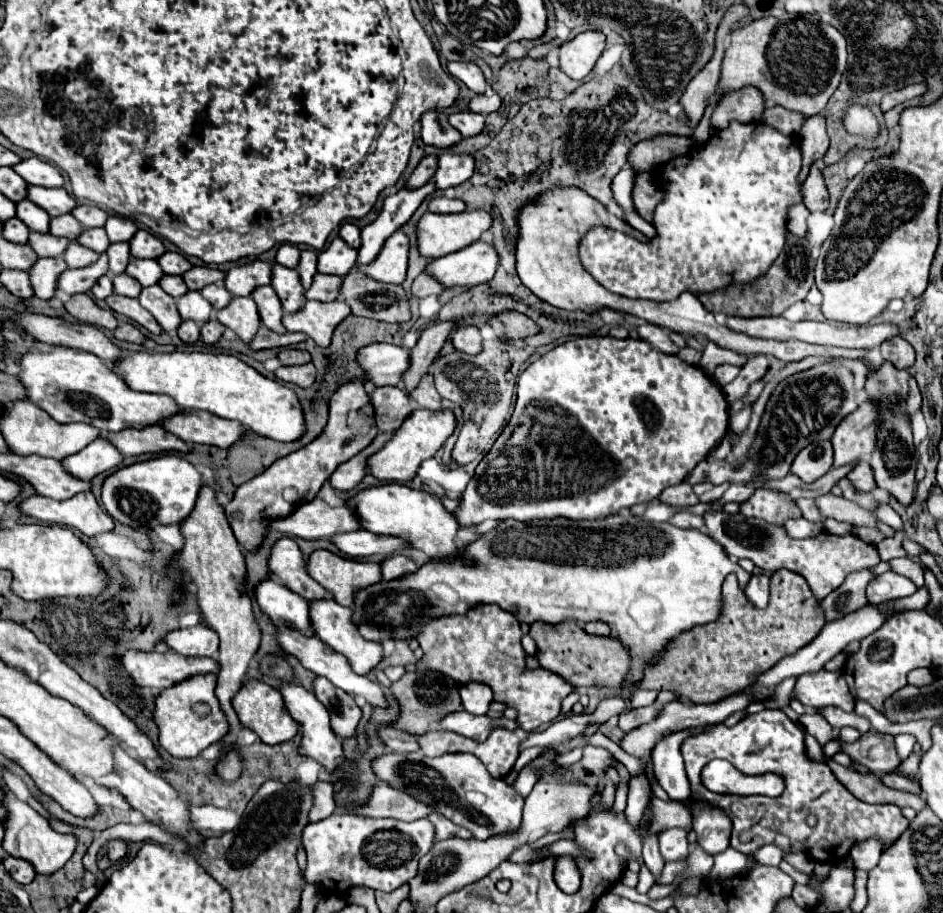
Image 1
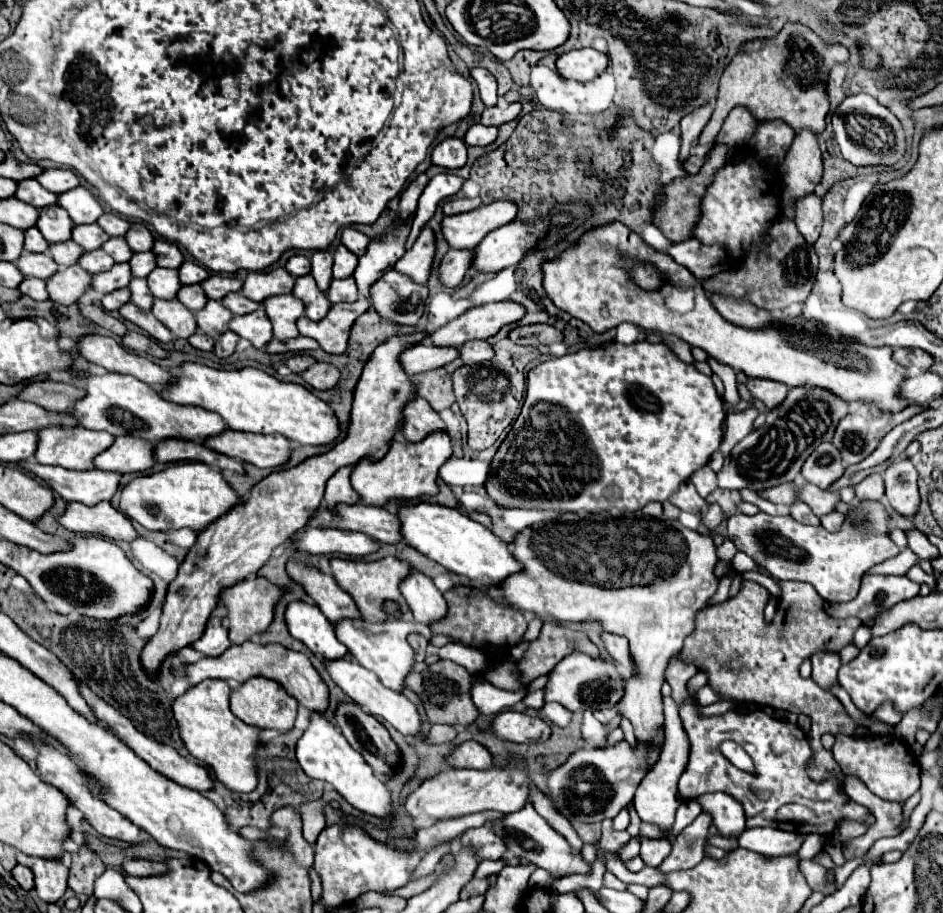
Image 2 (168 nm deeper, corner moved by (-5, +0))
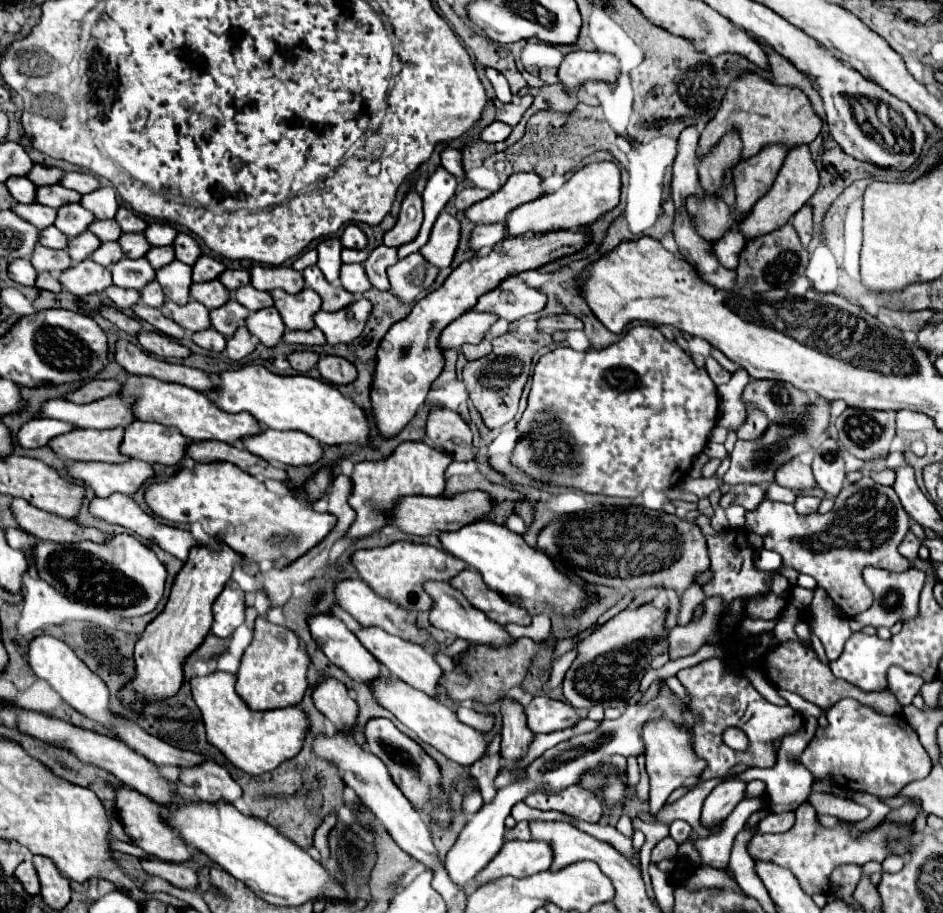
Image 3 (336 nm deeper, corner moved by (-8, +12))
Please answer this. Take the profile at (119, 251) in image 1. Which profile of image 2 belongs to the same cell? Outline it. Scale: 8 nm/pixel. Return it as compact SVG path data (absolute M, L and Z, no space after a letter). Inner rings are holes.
M140 252L134 254L130 260L130 268L136 278L146 278L156 268L156 256L154 252Z

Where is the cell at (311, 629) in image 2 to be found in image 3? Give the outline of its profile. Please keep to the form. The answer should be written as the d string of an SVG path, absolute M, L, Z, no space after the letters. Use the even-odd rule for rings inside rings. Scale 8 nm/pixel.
M311 614L307 618L307 624L309 624L309 630L311 630L311 636L313 640L317 642L317 646L325 652L325 656L337 664L339 668L343 668L353 680L361 680L365 684L369 684L371 680L375 680L379 674L381 674L381 664L373 658L373 654L369 654L369 650L357 640L357 636L353 632L347 630L345 622L339 620L337 616L333 614Z

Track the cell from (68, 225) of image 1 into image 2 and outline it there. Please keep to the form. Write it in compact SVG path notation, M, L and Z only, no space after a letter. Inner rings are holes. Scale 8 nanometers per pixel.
M80 224L80 226L74 226L74 232L72 232L72 240L78 242L84 250L98 250L110 236L106 236L106 232L98 226L98 224Z

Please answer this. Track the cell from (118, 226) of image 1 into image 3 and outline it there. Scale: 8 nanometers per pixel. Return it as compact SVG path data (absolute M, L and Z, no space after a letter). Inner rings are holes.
M151 222L147 224L143 236L149 240L151 246L167 246L173 244L177 230L171 224L163 224L163 222Z

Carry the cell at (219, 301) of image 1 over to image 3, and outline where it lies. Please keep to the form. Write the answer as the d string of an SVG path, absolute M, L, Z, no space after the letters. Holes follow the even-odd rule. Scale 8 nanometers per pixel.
M251 284L237 288L237 300L239 300L249 312L255 312L255 310L261 310L261 308L267 308L267 306L273 306L271 294L269 294L269 292L261 292L261 290L253 288Z

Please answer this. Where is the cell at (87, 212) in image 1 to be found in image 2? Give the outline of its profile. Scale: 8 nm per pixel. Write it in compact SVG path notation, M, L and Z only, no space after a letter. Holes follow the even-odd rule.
M106 212L106 214L98 220L98 224L100 224L102 230L106 230L106 234L110 234L110 236L126 236L126 232L128 232L128 228L130 228L130 222L128 222L128 220L124 220L122 216L112 214L112 212Z

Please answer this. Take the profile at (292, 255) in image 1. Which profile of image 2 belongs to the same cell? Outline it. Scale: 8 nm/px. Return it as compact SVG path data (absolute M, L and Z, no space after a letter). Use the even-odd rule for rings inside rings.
M292 256L286 264L286 270L292 276L306 276L310 274L310 260L306 256Z

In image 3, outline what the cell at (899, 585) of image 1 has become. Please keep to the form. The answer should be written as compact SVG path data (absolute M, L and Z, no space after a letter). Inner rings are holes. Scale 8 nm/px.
M867 566L863 570L863 580L869 586L869 590L873 592L873 604L869 610L857 614L851 618L851 630L859 632L863 626L887 626L891 628L897 620L911 620L917 614L917 604L919 604L919 592L925 584L925 572L917 570L915 566L911 566L905 572L889 572L883 568L873 568Z

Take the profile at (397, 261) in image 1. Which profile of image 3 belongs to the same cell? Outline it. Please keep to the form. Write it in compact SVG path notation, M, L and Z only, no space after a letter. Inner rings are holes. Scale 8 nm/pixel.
M441 212L433 224L429 242L419 252L421 256L425 256L425 260L429 260L433 266L441 270L451 264L457 244L459 244L459 222L451 214Z

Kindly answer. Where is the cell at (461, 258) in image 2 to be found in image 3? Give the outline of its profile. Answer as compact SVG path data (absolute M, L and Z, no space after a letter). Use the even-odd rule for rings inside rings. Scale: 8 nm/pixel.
M499 222L499 224L487 224L487 226L477 226L473 228L473 234L471 234L471 250L479 250L483 246L489 246L493 248L499 240L505 238L505 226Z

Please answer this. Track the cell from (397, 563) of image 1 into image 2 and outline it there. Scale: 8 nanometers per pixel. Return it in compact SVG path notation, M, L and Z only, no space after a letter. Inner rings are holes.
M412 572L402 584L400 592L406 598L414 620L426 626L432 626L434 622L442 620L448 614L448 604L442 596L442 592L434 586L432 578L424 576L422 572Z

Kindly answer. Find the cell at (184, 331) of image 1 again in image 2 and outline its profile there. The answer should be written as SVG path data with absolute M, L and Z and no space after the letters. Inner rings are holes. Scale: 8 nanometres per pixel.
M200 332L194 334L194 336L190 336L188 342L190 342L194 348L204 350L204 352L210 352L210 350L214 348L214 338L210 338L210 336L206 336L206 334L200 334Z

